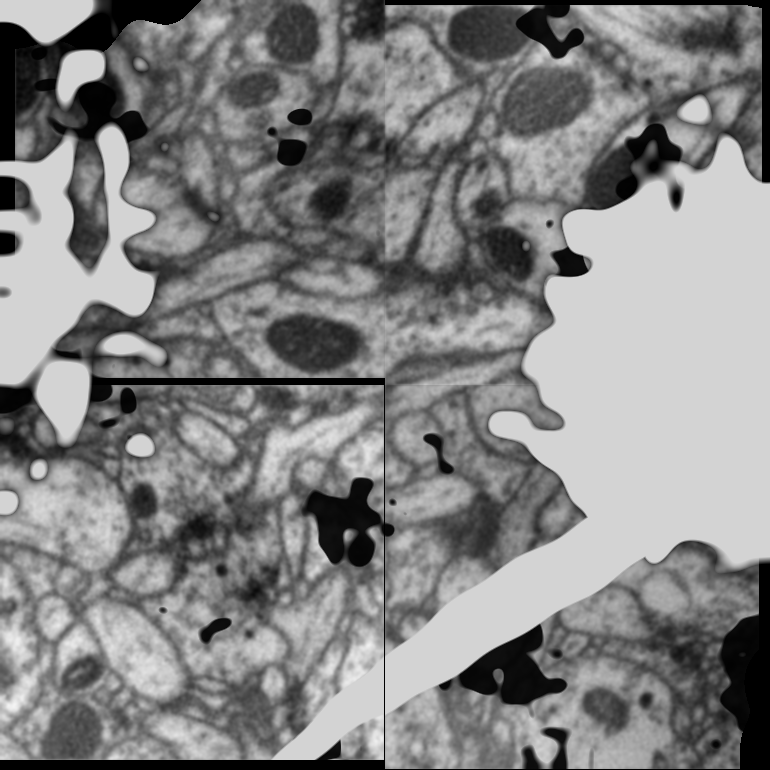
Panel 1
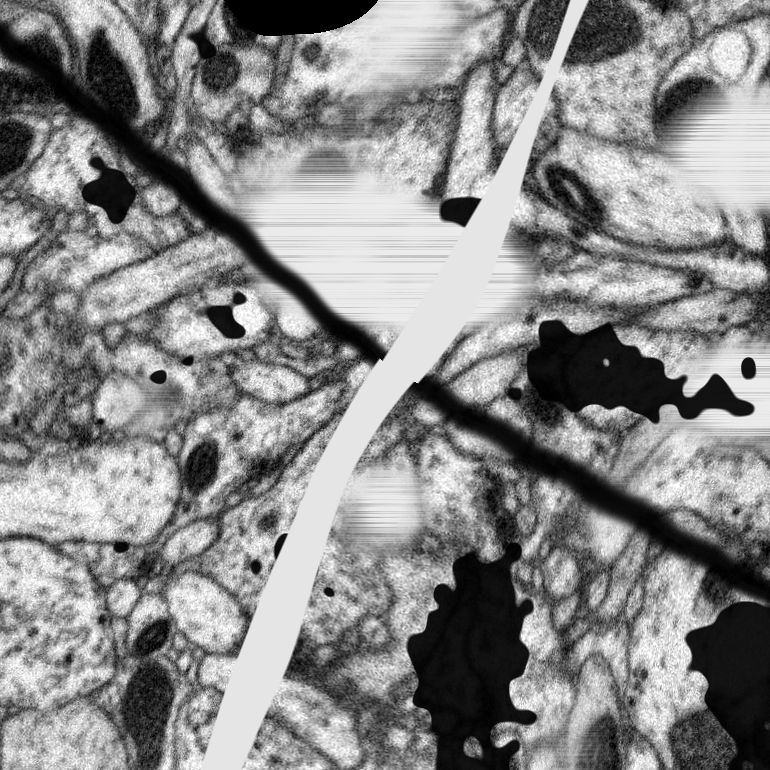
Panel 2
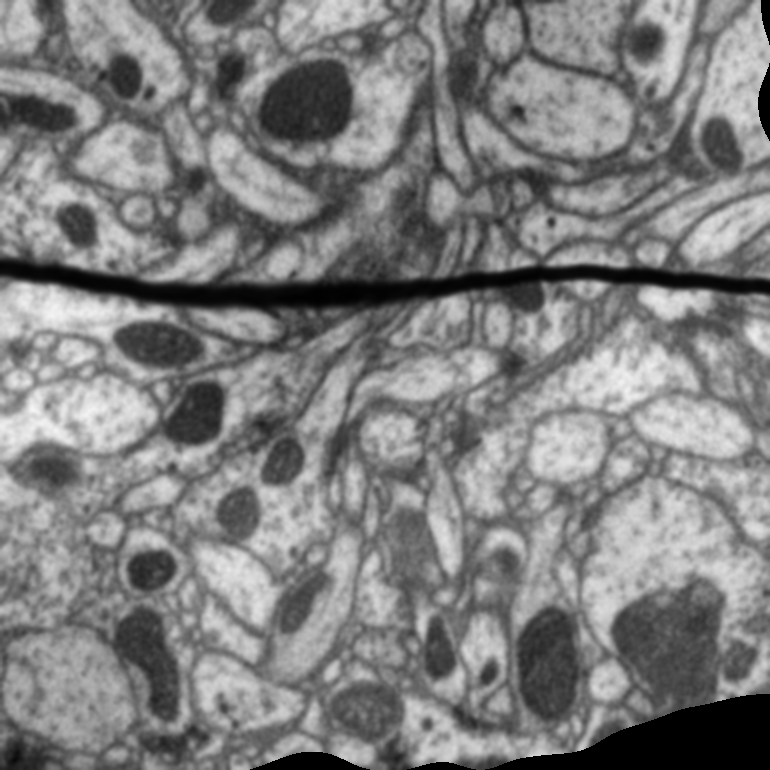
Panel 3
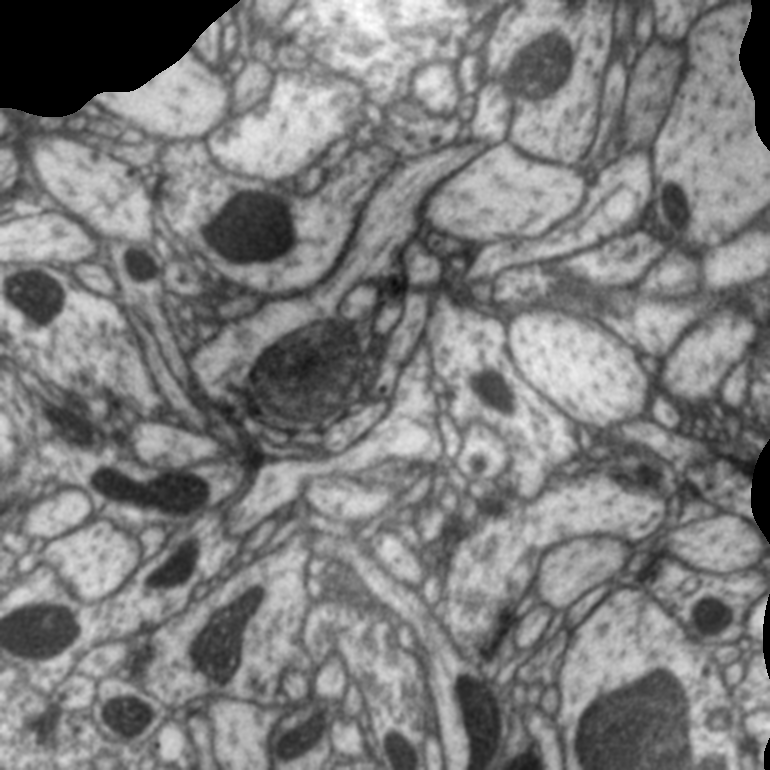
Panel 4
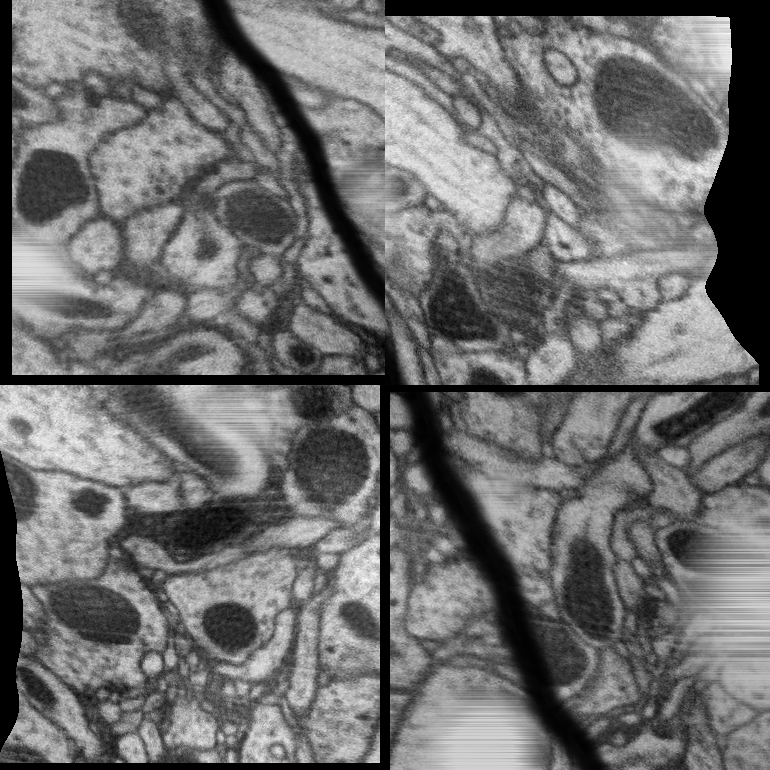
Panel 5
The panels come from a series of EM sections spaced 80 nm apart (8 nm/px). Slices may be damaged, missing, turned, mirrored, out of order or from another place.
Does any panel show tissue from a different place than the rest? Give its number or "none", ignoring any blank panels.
5

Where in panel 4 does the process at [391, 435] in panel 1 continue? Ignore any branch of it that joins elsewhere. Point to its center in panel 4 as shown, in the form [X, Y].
[485, 452]

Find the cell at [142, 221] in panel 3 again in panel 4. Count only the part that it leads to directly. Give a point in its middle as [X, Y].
[95, 278]

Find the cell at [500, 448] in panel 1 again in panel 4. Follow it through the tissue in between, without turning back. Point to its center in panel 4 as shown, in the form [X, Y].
[577, 368]

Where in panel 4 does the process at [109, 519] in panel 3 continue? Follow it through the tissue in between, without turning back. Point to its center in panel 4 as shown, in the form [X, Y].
[75, 692]

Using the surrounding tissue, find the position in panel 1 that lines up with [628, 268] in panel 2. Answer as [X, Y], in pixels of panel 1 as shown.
[526, 313]

